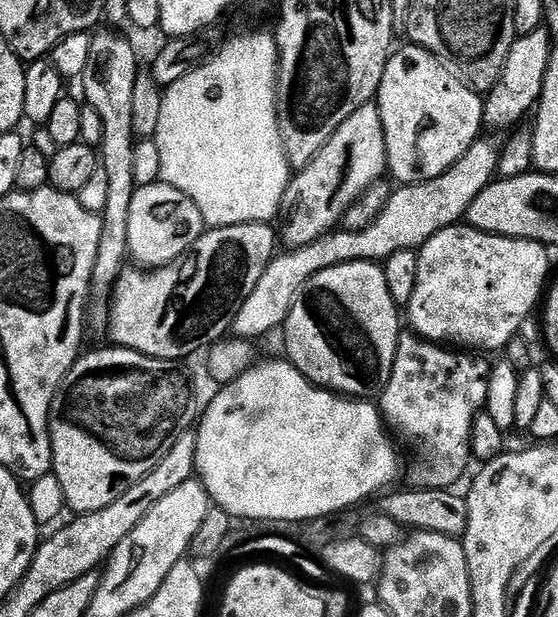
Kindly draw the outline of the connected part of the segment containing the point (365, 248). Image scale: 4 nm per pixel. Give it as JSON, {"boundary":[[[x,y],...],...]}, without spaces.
{"boundary":[[[477,139],[452,166],[442,174],[417,185],[400,185],[393,188],[386,207],[362,231],[332,231],[317,241],[293,248],[293,253],[281,252],[266,267],[258,287],[250,291],[250,299],[242,303],[242,311],[232,320],[232,329],[240,339],[260,337],[271,329],[279,330],[288,319],[292,302],[314,274],[335,265],[351,261],[383,263],[404,249],[419,250],[438,231],[467,218],[470,203],[497,176],[498,149],[485,139]]]}

